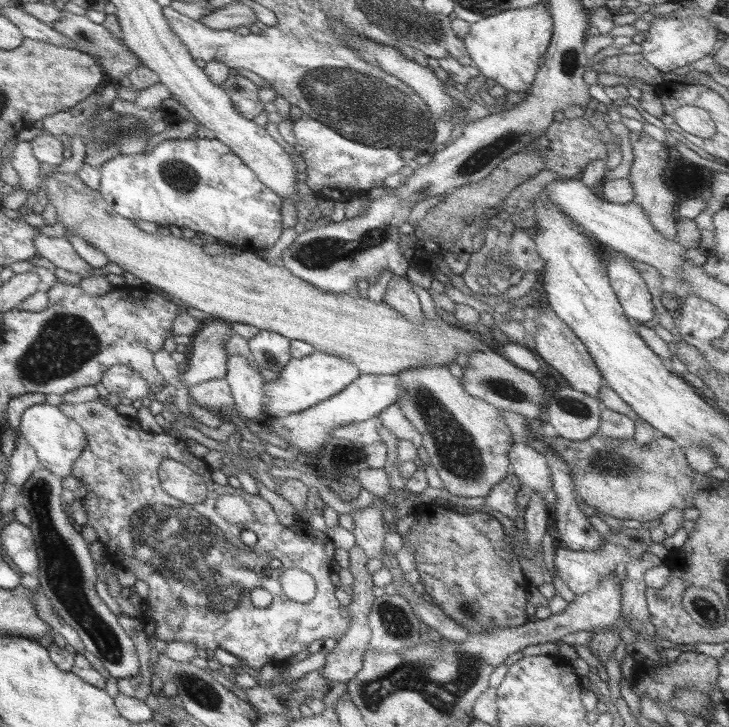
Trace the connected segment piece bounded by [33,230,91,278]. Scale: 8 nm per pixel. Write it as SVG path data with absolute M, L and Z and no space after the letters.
M37 230L35 238L33 238L33 246L35 246L37 254L41 258L49 260L55 268L79 274L81 278L89 276L91 266L81 256L75 254L75 250L67 238L51 238L51 236L45 236Z

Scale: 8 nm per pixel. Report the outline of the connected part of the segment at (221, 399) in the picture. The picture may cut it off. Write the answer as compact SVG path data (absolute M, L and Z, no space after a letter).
M211 378L207 382L199 382L189 390L189 400L195 406L207 408L211 412L219 412L223 406L233 406L233 396L231 396L231 388L223 378Z

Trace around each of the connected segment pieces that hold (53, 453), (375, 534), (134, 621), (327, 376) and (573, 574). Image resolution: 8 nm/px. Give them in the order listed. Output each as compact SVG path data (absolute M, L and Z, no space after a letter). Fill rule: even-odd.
M35 404L29 406L21 418L19 426L15 428L17 438L25 440L37 456L39 468L45 468L47 472L67 478L71 474L73 462L79 458L79 454L85 450L85 432L77 422L71 422L57 406L47 406L47 404Z
M381 498L379 508L363 508L359 512L349 514L353 518L353 538L355 538L355 548L369 560L373 558L383 558L383 538L385 538L385 528L381 522L383 508L385 508L385 498Z
M125 614L117 616L117 624L119 628L125 632L125 636L133 642L137 660L139 660L139 674L137 676L129 676L129 678L117 678L117 690L119 694L127 696L127 698L135 698L135 700L145 700L151 692L149 686L149 678L151 678L151 664L153 662L153 654L149 652L151 648L147 646L147 634L145 634L145 626L141 618L129 618Z
M313 352L305 358L291 358L281 368L281 372L277 372L275 382L263 382L263 386L261 386L263 400L265 400L263 416L265 418L279 418L285 414L295 414L305 408L311 408L313 404L327 400L327 398L335 396L337 392L341 392L355 378L359 378L359 372L355 366L351 366L349 362L345 362L341 358L329 356L329 354Z
M605 544L595 554L573 552L573 550L559 546L553 558L553 568L555 568L555 574L563 580L563 584L577 598L581 594L595 590L601 578L607 578L619 562L623 562L623 566L631 562L623 546Z

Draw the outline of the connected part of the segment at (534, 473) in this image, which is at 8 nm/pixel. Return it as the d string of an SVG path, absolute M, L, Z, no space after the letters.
M513 442L507 450L507 458L509 458L509 472L517 476L517 480L525 490L537 494L549 492L551 474L543 454L539 454L537 450L533 450L523 442Z

